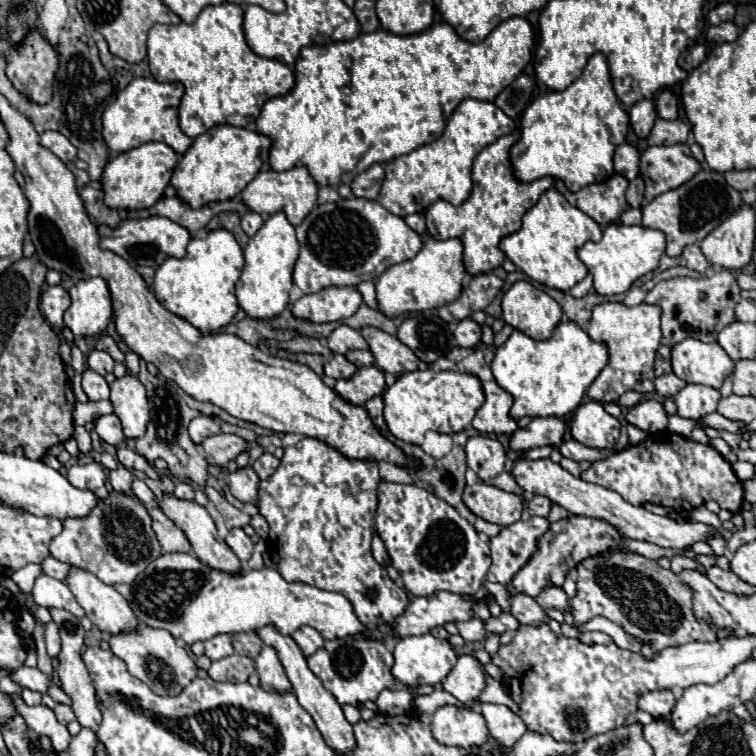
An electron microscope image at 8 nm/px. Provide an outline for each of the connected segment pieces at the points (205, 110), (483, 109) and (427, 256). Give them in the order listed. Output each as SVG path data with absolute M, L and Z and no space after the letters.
M236 3L202 9L192 25L154 25L148 33L148 65L156 81L180 81L184 95L178 105L178 125L188 137L214 125L250 127L262 105L294 87L294 73L280 61L256 55L242 31L244 11Z
M464 99L448 119L442 137L414 149L408 155L396 157L384 165L386 177L376 201L398 217L424 213L426 207L432 205L436 199L444 199L452 205L464 203L472 191L470 175L472 175L474 157L486 145L494 143L502 135L512 133L514 129L516 123L508 115L504 115L504 111L500 111L494 103Z
M458 239L424 241L424 247L416 257L406 259L388 267L376 279L376 303L378 311L382 311L388 319L396 319L402 313L426 311L434 307L442 307L444 303L452 303L456 295L460 295L462 279L464 279L464 263L462 263L462 243Z

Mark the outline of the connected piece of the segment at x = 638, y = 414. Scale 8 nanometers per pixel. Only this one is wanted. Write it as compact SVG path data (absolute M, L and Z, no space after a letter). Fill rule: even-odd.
M644 399L626 413L626 421L648 433L658 433L668 427L668 413L664 411L662 403L654 399Z

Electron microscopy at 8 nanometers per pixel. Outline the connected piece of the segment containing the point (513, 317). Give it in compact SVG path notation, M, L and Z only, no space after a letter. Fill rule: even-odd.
M518 281L506 291L506 295L502 299L502 317L508 325L526 333L532 339L550 339L554 327L560 323L562 311L560 311L560 305L550 295L536 289L528 281Z

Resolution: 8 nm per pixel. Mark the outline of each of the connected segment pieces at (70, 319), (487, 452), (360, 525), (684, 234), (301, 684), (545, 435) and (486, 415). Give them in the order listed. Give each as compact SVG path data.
M104 279L78 281L70 289L72 305L64 313L64 325L76 337L98 337L112 321L112 301Z
M476 435L470 437L466 443L466 457L468 457L468 467L482 479L490 481L498 477L504 471L506 463L506 453L500 441Z
M304 437L284 451L284 461L280 461L280 467L270 479L260 483L258 491L260 515L270 525L268 553L276 563L278 573L288 581L302 581L318 589L342 593L354 605L354 611L364 625L394 623L410 603L406 591L388 577L386 569L376 563L370 551L378 507L376 489L380 481L378 465L374 461L348 459L324 441Z
M702 169L696 173L690 181L680 185L678 189L666 191L658 197L654 197L644 209L642 209L642 225L660 229L666 233L666 255L678 257L686 245L700 243L712 229L716 229L724 219L728 219L734 211L742 207L742 193L734 187L730 187L724 181L724 175L718 171Z
M266 625L266 627L260 627L256 629L258 637L264 641L264 645L270 645L276 649L278 653L278 659L280 663L284 665L284 671L292 683L292 689L294 689L294 695L298 697L298 703L312 715L312 719L316 721L320 733L324 735L326 743L336 751L336 753L348 753L352 751L354 747L354 733L352 733L352 725L346 721L338 701L334 699L332 693L328 693L322 685L322 681L308 669L308 663L306 663L306 657L304 653L300 651L300 647L296 645L296 641L290 637L290 635L282 635L274 625Z
M534 417L528 427L518 429L512 435L510 447L514 451L528 451L532 447L552 445L558 447L568 433L568 425L560 417Z
M482 381L484 389L484 403L476 411L476 417L472 421L474 429L480 433L496 433L496 435L512 435L518 425L514 419L508 419L508 407L512 407L512 395L504 395L500 387L492 381Z

